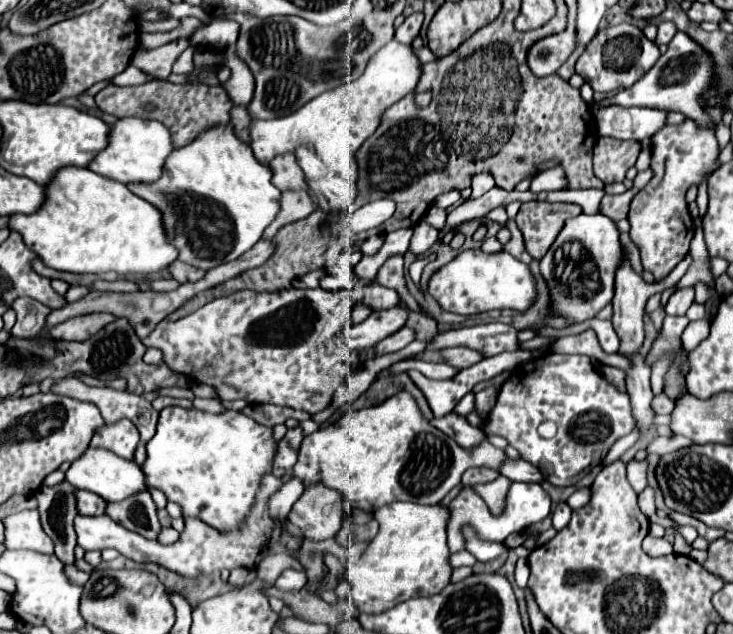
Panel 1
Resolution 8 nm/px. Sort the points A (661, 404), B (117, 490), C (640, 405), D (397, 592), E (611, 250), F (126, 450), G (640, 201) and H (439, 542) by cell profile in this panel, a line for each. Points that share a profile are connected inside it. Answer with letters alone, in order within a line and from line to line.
A
B
C
D H
E
F
G

